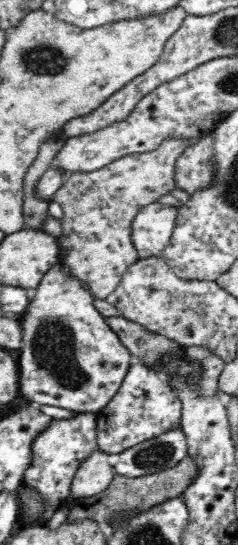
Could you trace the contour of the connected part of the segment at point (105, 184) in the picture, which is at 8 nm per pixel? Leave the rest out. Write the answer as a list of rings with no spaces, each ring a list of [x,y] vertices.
[[[214,131],[199,132],[196,138],[164,140],[149,153],[130,153],[102,169],[68,175],[51,197],[60,204],[62,235],[56,237],[61,261],[72,275],[87,283],[96,298],[104,300],[122,281],[127,267],[140,257],[131,236],[131,227],[141,207],[158,202],[175,188],[174,165],[188,145]]]

